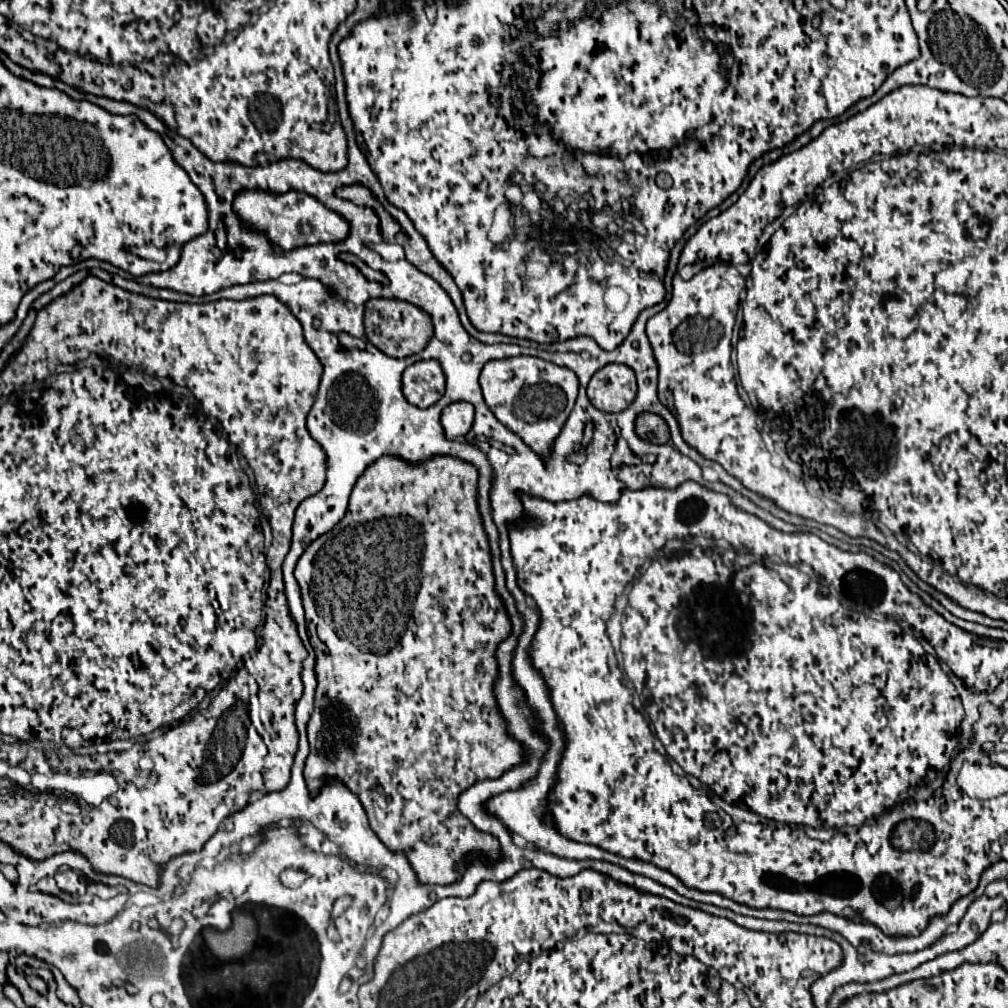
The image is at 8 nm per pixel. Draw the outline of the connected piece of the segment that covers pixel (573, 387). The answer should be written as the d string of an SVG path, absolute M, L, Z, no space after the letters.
M507 357L489 361L479 377L483 397L493 415L537 455L545 457L561 433L577 399L577 375L539 357Z

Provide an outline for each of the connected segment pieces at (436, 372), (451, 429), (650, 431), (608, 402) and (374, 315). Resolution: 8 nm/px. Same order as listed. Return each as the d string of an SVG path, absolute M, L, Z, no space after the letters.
M435 359L417 361L403 371L405 399L421 409L435 405L445 393L445 375Z
M459 401L459 403L447 405L443 409L443 413L441 413L439 423L441 423L447 439L467 435L467 431L471 429L471 423L473 423L473 407L471 407L471 403Z
M655 413L639 415L639 419L635 423L635 431L641 439L651 441L651 443L667 443L669 437L671 437L665 419L655 415Z
M617 363L605 365L591 377L587 385L587 395L599 411L615 413L627 409L637 395L633 369Z
M377 297L365 305L365 335L385 355L403 359L425 349L427 341L433 337L433 323L425 311L407 301Z

